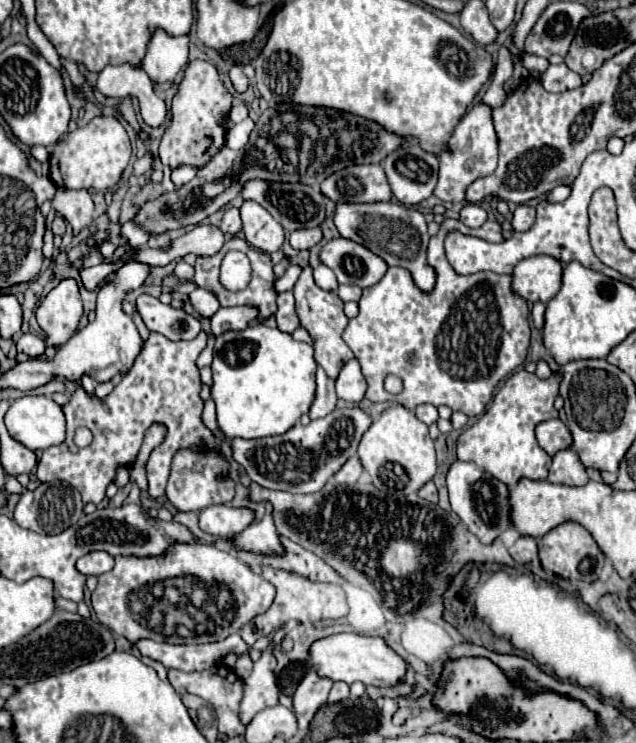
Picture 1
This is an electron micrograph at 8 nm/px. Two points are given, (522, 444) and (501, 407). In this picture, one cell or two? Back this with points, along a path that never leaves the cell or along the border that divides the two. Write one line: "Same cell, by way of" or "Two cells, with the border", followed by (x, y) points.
Same cell, by way of (528, 443), (499, 416)

